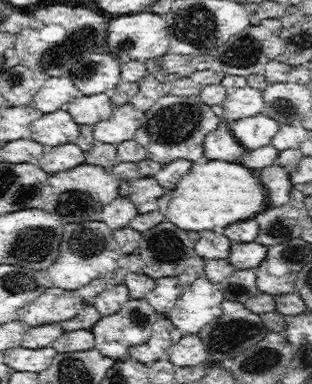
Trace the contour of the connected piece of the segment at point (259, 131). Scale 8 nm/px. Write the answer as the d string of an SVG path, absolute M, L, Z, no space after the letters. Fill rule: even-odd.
M265 112L230 123L231 133L246 150L255 150L271 143L279 131L279 123Z

